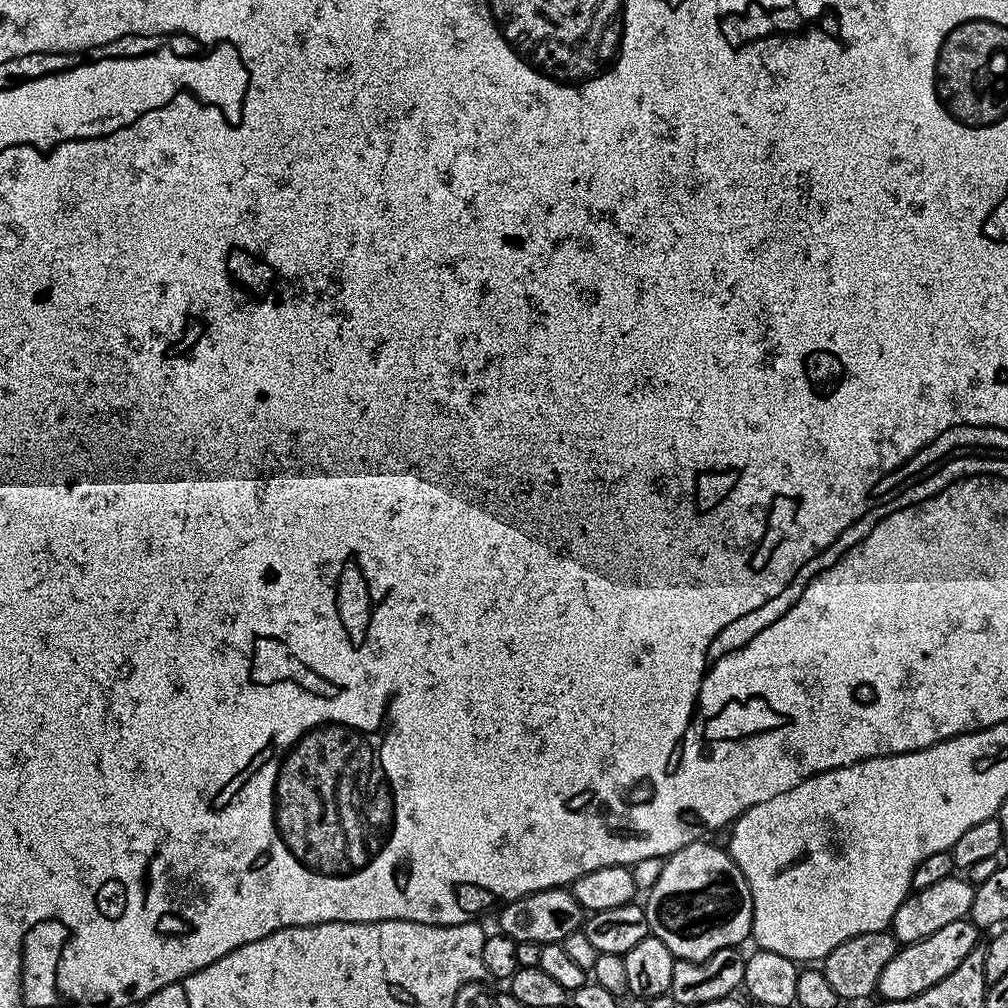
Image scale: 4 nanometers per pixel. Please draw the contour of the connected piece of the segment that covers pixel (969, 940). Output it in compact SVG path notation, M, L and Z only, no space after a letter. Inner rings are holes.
M965 918L942 926L942 930L930 934L930 938L897 947L894 958L886 962L886 967L878 978L876 992L882 994L884 1000L905 1000L922 994L922 990L930 990L934 982L942 982L942 978L951 974L962 963L962 958L966 958L966 954L970 954L970 950L981 943L980 936L982 940L981 929L971 919Z

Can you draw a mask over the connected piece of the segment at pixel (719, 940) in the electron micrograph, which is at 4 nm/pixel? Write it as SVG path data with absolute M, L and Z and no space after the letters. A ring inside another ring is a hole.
M708 842L688 844L682 850L678 850L672 856L667 857L662 866L662 874L658 874L658 882L654 882L654 886L647 889L646 896L648 896L648 900L645 899L643 901L644 913L648 919L649 933L657 936L662 942L666 942L666 946L672 951L673 956L681 960L705 960L710 958L710 954L714 954L723 948L735 948L743 945L743 940L747 941L752 934L752 895L742 870L738 870L738 866L732 861L732 857L728 855L723 847L715 848L712 844L704 843Z

